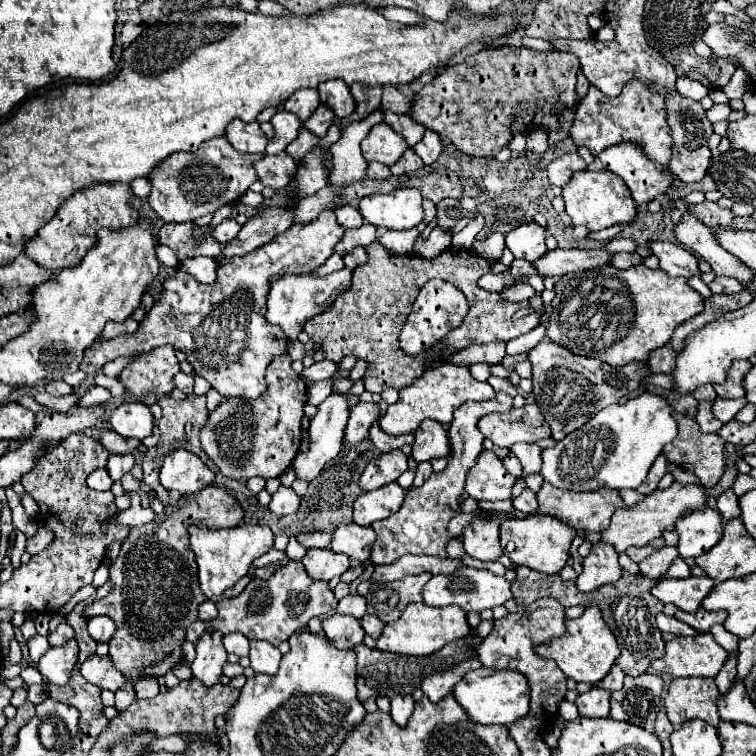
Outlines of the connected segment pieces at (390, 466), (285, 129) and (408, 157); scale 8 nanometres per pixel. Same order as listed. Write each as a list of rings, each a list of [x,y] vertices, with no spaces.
[[[402,450],[386,452],[374,460],[368,462],[364,474],[360,476],[362,490],[376,490],[390,482],[396,482],[400,474],[406,472],[406,454]]]
[[[278,110],[278,112],[272,116],[270,122],[272,122],[276,134],[274,134],[272,140],[268,140],[266,154],[280,154],[280,152],[284,152],[286,146],[298,136],[300,122],[298,122],[298,116],[290,114],[290,112],[284,112],[284,110]]]
[[[408,148],[408,150],[402,154],[402,158],[400,158],[396,164],[390,166],[390,172],[392,172],[394,176],[402,176],[402,174],[412,174],[412,172],[416,172],[416,170],[422,168],[422,166],[424,166],[422,158],[420,158],[412,148]]]

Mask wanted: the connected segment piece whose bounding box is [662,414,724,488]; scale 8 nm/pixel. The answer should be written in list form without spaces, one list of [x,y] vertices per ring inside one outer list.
[[[676,414],[678,420],[678,436],[664,446],[664,456],[668,458],[668,462],[694,472],[704,488],[714,488],[722,474],[724,474],[724,440],[718,434],[704,434],[698,426],[698,422],[694,418],[688,418],[684,414]]]

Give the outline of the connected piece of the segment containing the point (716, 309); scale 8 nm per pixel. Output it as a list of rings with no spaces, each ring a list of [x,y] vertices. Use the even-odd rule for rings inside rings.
[[[745,290],[738,292],[738,294],[712,294],[704,304],[704,312],[700,312],[698,316],[690,318],[684,326],[678,326],[674,336],[672,336],[672,346],[674,350],[678,350],[678,346],[682,346],[682,338],[686,338],[686,334],[700,330],[702,326],[718,320],[722,314],[730,312],[730,310],[738,310],[742,306],[750,303],[752,294]]]

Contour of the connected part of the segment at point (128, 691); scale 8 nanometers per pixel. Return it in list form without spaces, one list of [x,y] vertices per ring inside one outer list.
[[[130,682],[124,686],[124,690],[116,692],[116,710],[124,712],[126,706],[130,706],[130,702],[134,702],[134,688],[130,686]]]

